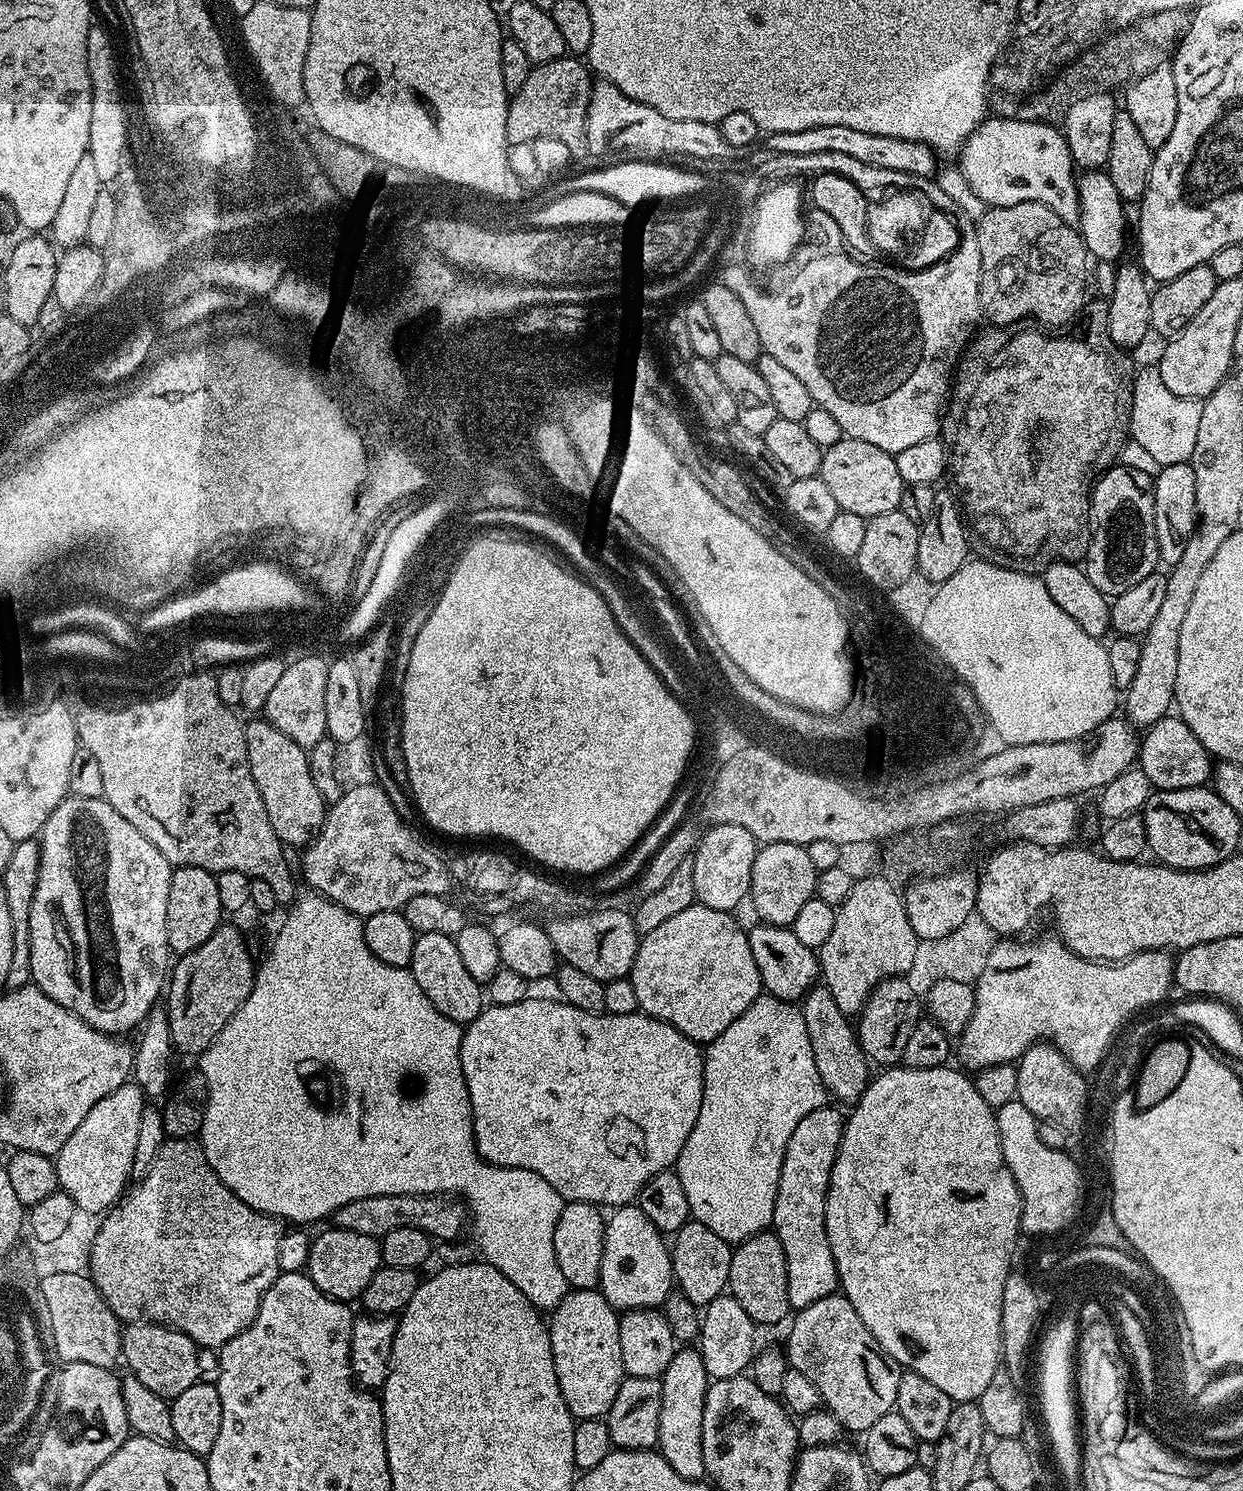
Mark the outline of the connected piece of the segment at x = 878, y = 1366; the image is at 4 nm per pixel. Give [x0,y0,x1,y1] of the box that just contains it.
[786,1294,902,1434]

